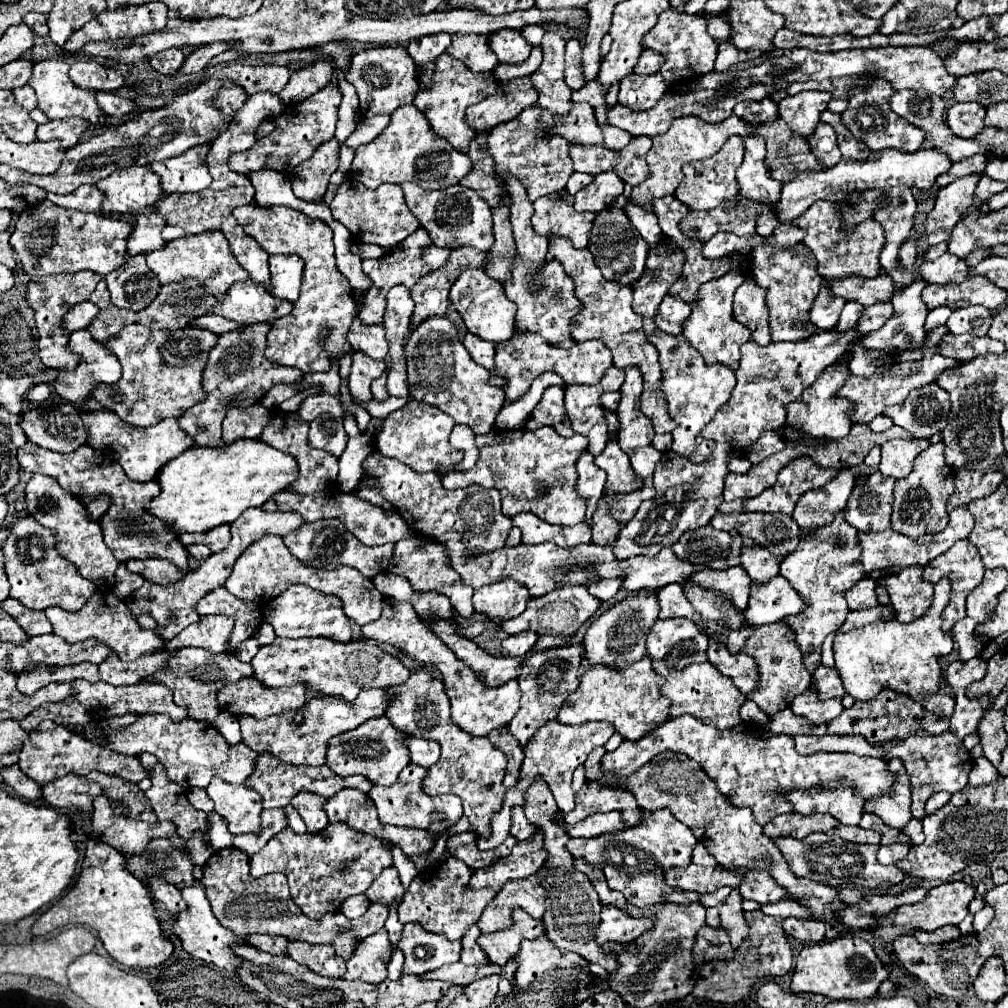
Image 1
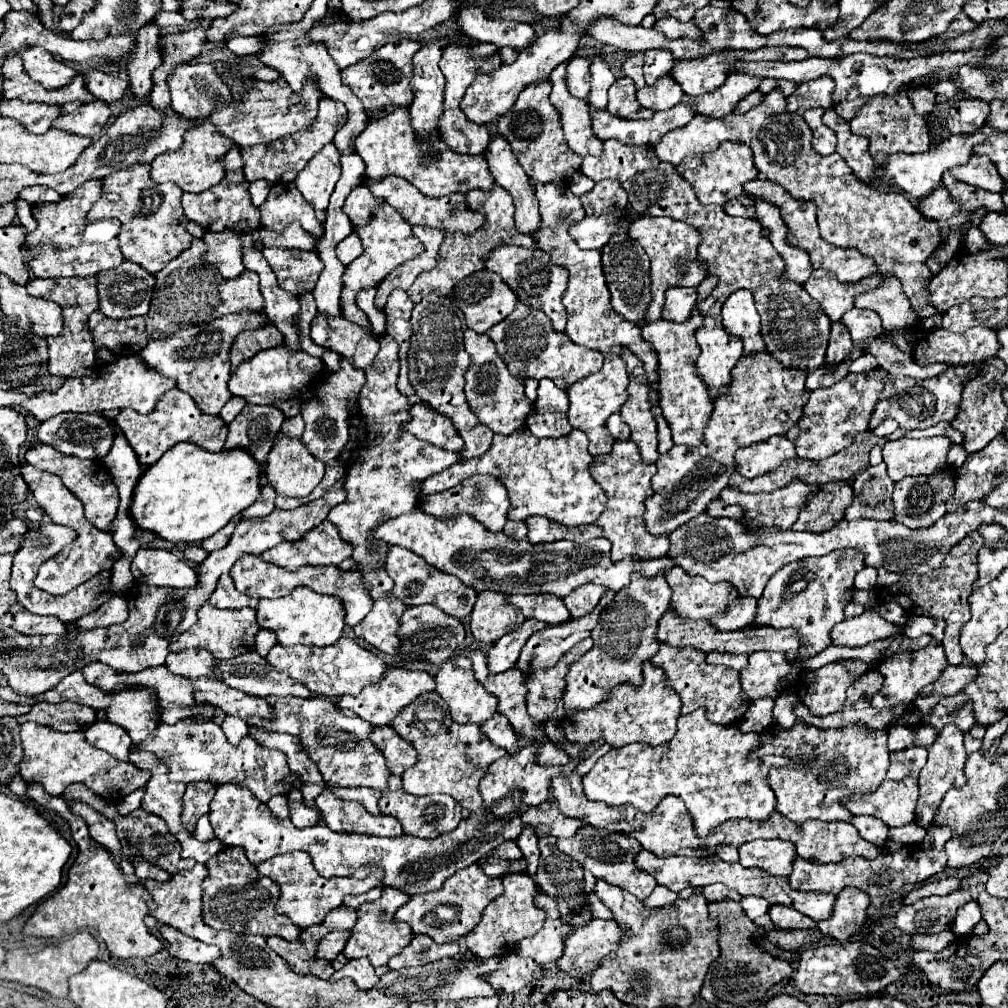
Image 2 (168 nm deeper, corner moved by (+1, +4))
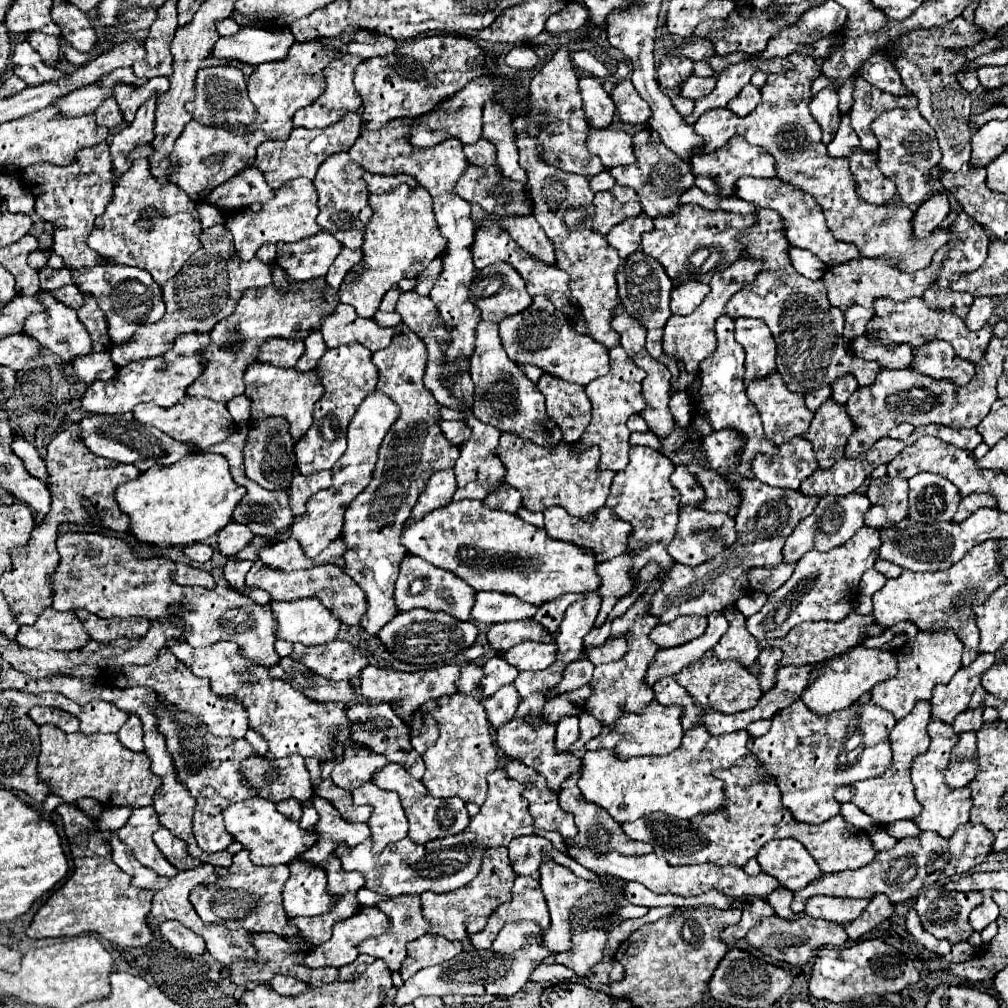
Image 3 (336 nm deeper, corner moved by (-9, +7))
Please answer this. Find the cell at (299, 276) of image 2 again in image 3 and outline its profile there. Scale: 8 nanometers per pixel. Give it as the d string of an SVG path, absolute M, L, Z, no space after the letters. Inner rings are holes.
M318 232L316 236L302 238L298 242L286 244L278 242L276 264L286 270L286 274L296 282L312 282L326 278L328 268L336 260L342 244L330 232Z

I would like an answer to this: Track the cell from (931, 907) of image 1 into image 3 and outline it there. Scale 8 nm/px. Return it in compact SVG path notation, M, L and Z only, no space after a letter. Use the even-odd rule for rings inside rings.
M932 888L918 896L914 910L926 932L956 944L968 940L972 934L968 916L980 902L982 894L978 892L944 892Z

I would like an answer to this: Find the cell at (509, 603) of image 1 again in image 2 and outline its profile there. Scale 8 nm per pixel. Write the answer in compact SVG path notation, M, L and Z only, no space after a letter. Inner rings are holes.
M480 593L470 615L470 631L474 641L496 643L506 633L516 631L524 623L518 609L508 605L502 593Z

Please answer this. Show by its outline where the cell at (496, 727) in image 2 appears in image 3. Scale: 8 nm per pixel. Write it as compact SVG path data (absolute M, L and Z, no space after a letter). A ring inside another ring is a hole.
M512 684L504 686L502 690L498 690L494 696L490 696L484 702L488 722L492 724L494 730L502 728L504 724L508 724L512 720L516 708L518 708L518 702L520 702L520 694Z

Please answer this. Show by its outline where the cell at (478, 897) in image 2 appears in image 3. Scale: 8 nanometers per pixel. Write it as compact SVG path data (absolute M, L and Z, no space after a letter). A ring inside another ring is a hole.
M494 848L492 852L486 852L482 860L482 868L478 876L452 892L446 894L434 894L424 892L422 894L422 916L430 924L432 934L440 934L448 940L464 940L480 930L484 930L490 914L504 902L510 902L512 898L512 884L514 884L516 872L510 868L508 848Z

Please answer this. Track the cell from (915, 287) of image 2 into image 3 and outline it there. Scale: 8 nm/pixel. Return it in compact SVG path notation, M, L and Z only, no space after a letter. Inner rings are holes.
M932 284L924 290L924 302L926 306L934 308L934 310L946 310L946 312L954 312L956 316L964 318L974 296L970 294L960 294L960 292L952 292L952 290L942 290L942 288L934 288Z

